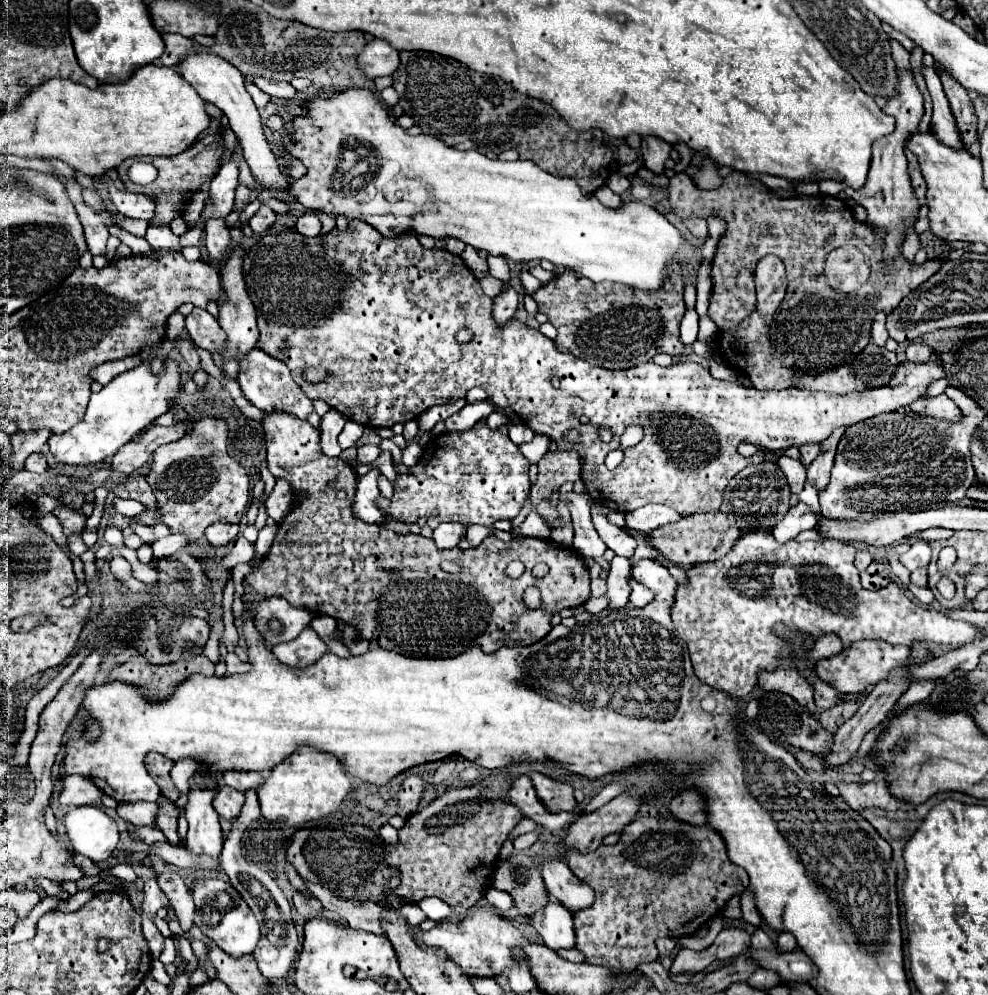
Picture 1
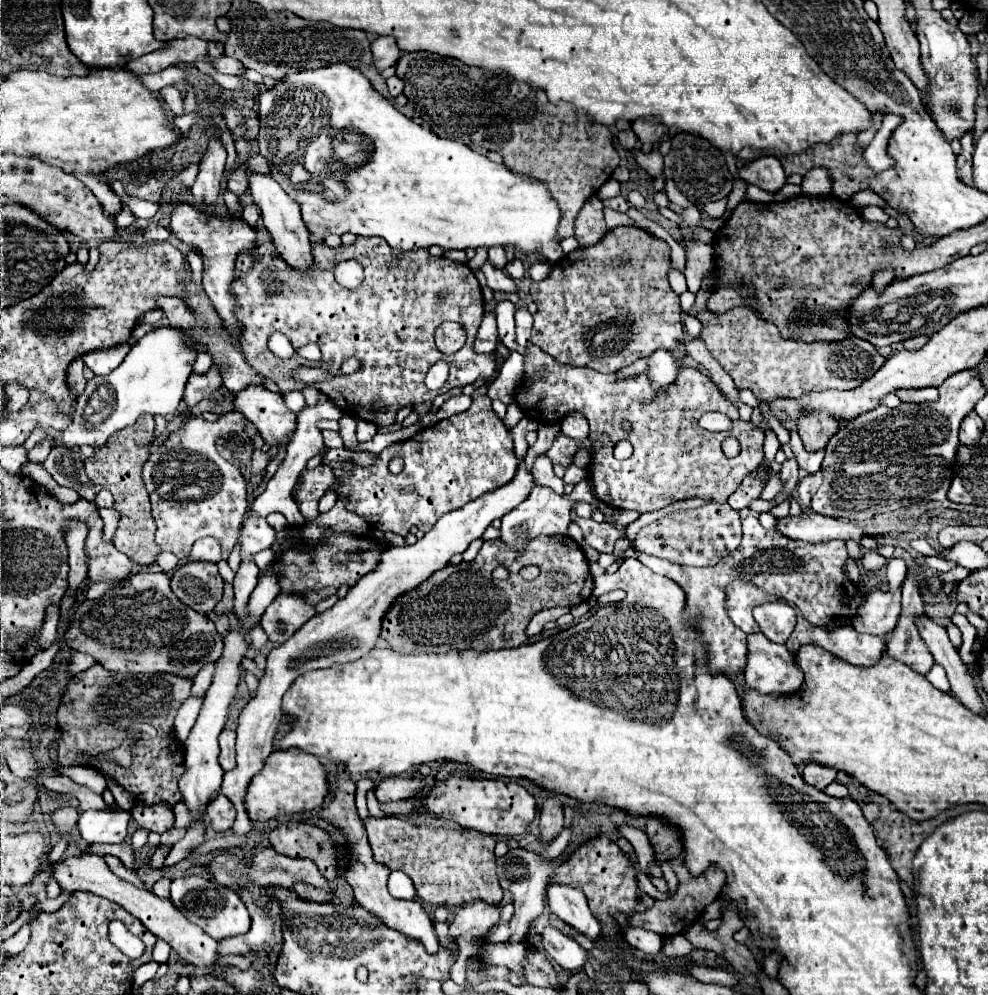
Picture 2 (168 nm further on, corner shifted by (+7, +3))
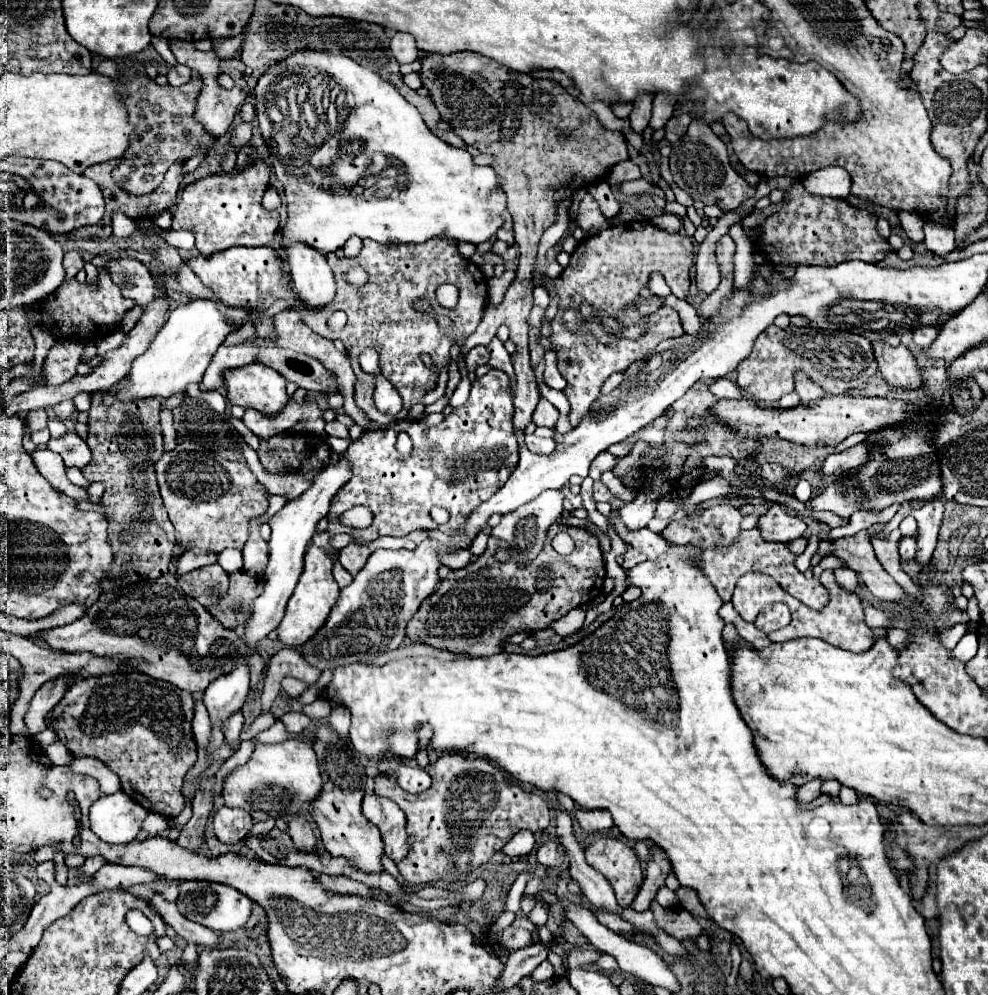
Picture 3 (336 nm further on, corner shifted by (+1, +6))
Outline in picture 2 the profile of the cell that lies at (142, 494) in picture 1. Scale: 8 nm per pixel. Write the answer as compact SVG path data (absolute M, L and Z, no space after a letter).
M150 414L140 416L132 428L124 428L120 432L114 432L108 438L108 444L104 448L94 448L94 456L86 458L86 476L100 484L102 488L110 490L114 496L114 510L120 512L120 522L114 534L114 546L124 552L134 564L138 566L150 566L156 562L158 554L162 552L160 546L154 542L154 520L150 512L150 496L144 488L142 480L142 466L150 456L150 446L154 442L154 418Z

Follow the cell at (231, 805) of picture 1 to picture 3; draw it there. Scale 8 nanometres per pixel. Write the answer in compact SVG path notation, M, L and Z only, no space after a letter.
M220 807L214 815L214 833L222 843L242 841L252 827L252 817L244 809Z

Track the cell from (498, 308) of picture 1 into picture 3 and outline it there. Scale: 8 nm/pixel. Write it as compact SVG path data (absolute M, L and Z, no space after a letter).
M478 345L474 347L468 355L466 355L466 365L468 365L468 375L470 379L474 379L474 371L476 367L488 363L488 347L486 345Z

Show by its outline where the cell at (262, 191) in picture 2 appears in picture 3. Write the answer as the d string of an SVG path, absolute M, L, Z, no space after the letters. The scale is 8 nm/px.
M302 241L290 243L286 247L286 259L294 277L294 289L308 307L320 307L332 301L336 291L334 273L318 249Z

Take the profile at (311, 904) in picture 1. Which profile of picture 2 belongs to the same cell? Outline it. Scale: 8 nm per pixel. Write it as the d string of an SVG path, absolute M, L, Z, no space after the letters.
M298 882L294 888L292 888L300 898L304 900L312 900L312 902L332 902L334 896L330 892L324 892L322 888L314 888L314 886L308 886L304 882Z

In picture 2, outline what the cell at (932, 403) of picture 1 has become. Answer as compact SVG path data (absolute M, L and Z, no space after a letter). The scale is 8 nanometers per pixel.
M928 386L928 388L910 388L910 390L898 390L896 396L902 400L902 402L932 402L936 400L938 396L938 390L934 386Z

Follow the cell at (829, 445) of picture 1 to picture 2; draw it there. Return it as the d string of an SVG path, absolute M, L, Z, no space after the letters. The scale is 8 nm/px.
M824 410L804 412L798 422L798 432L806 450L824 448L830 436L836 434L836 430L838 430L838 422L832 420L832 416L828 416L828 412Z

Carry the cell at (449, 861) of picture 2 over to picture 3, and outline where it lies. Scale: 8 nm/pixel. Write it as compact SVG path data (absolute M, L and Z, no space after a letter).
M370 795L370 797L364 797L364 801L362 801L362 813L366 815L368 821L372 821L380 829L384 847L386 847L384 853L394 863L402 861L406 857L406 853L410 851L402 809L386 797Z

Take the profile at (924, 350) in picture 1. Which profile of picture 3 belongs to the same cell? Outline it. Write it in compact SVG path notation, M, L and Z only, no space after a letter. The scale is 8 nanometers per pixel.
M928 325L928 327L918 327L914 331L914 343L920 347L920 349L926 349L932 345L934 337L938 335L938 329L934 325Z

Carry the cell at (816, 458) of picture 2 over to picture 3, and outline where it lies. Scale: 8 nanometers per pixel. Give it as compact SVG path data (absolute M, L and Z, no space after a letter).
M855 433L847 437L840 445L836 445L836 451L844 451L848 447L853 447L854 445L863 442L868 438L868 433Z

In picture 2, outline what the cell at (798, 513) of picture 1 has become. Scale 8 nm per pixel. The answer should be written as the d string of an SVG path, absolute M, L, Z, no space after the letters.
M816 472L816 474L808 474L804 476L800 482L798 482L798 492L796 492L796 498L798 498L798 504L802 508L806 508L810 504L810 496L814 496L814 492L820 488L822 484L822 472Z

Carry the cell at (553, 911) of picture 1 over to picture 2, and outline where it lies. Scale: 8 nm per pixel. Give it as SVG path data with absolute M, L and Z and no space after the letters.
M552 926L544 930L542 942L544 942L546 954L568 972L578 972L588 962L588 952L580 944L576 944L572 938L564 936Z

